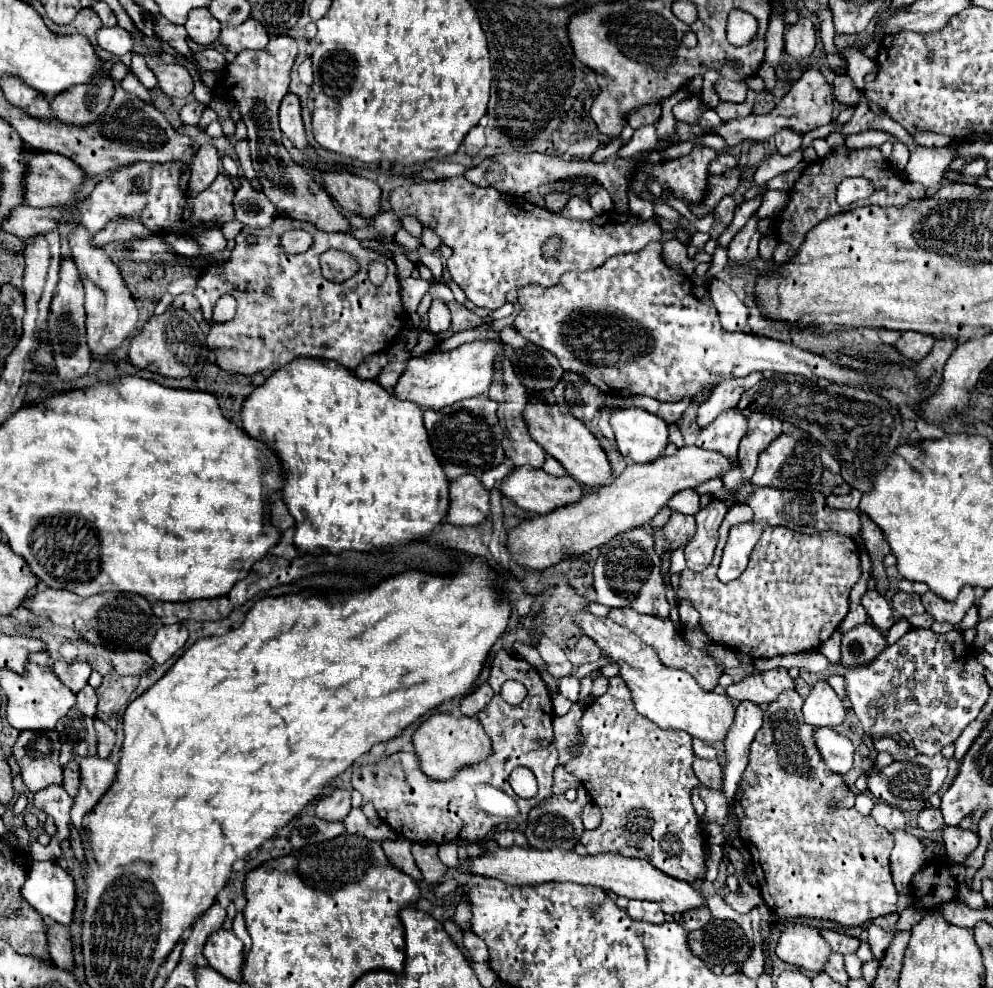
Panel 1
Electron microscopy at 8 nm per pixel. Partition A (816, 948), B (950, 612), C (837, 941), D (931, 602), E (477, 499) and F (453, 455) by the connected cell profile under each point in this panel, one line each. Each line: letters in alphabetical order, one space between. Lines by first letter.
A
B D
C
E
F

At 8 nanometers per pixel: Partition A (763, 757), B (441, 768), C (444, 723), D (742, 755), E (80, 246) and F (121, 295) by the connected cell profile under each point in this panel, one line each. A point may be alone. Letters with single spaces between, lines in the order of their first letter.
A
B C
D
E F

